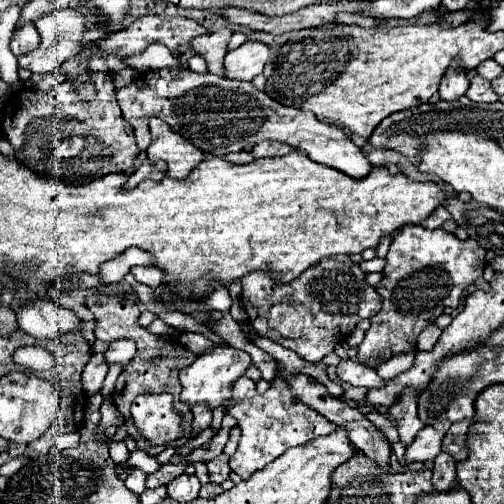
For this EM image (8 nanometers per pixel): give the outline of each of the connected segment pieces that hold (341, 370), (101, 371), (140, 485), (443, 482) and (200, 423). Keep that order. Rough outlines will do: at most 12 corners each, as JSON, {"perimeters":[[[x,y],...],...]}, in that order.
{"perimeters":[[[351,358],[337,364],[343,382],[365,388],[379,388],[385,380],[375,368],[357,364]],[[103,354],[91,356],[81,384],[87,394],[101,390],[107,374]],[[139,468],[125,480],[127,488],[137,488],[137,494],[145,490],[145,474]],[[441,452],[435,458],[433,488],[449,492],[457,486],[455,460]],[[207,404],[193,406],[193,434],[205,430],[213,416]]]}

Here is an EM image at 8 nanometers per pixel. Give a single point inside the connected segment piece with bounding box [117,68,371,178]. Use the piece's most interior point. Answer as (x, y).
(220, 115)

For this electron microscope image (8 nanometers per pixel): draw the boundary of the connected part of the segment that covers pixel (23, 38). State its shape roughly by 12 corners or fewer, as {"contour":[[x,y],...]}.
{"contour":[[33,24],[21,26],[11,38],[11,52],[23,56],[37,50]]}

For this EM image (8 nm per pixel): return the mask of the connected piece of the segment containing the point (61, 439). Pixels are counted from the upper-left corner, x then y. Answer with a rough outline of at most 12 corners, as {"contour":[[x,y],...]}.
{"contour":[[79,432],[57,435],[54,446],[59,452],[79,444]]}

